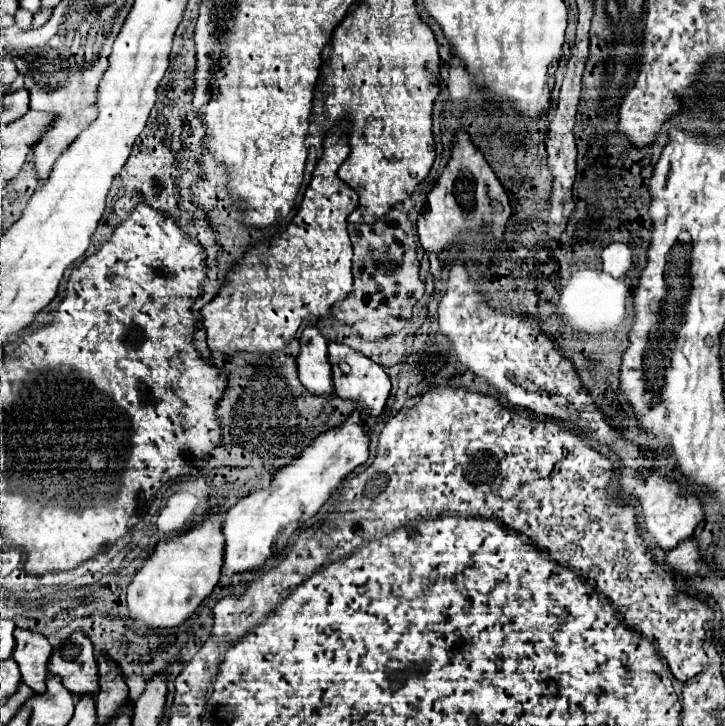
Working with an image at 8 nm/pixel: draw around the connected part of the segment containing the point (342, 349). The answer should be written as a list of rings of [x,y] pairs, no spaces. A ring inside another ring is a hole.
[[[330,342],[330,346],[328,346],[328,360],[332,364],[334,392],[344,400],[364,404],[364,408],[366,408],[366,412],[370,416],[380,416],[384,406],[386,406],[386,400],[390,396],[390,378],[382,370],[382,366],[372,362],[364,354],[352,350],[352,348],[344,346],[344,344],[336,344],[336,342]]]

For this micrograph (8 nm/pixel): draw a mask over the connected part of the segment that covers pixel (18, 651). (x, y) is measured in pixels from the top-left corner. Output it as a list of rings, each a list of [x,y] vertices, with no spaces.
[[[14,630],[16,648],[12,658],[20,666],[22,682],[28,684],[36,694],[42,694],[46,688],[46,676],[48,676],[48,660],[52,646],[42,634],[30,632],[30,630]]]

